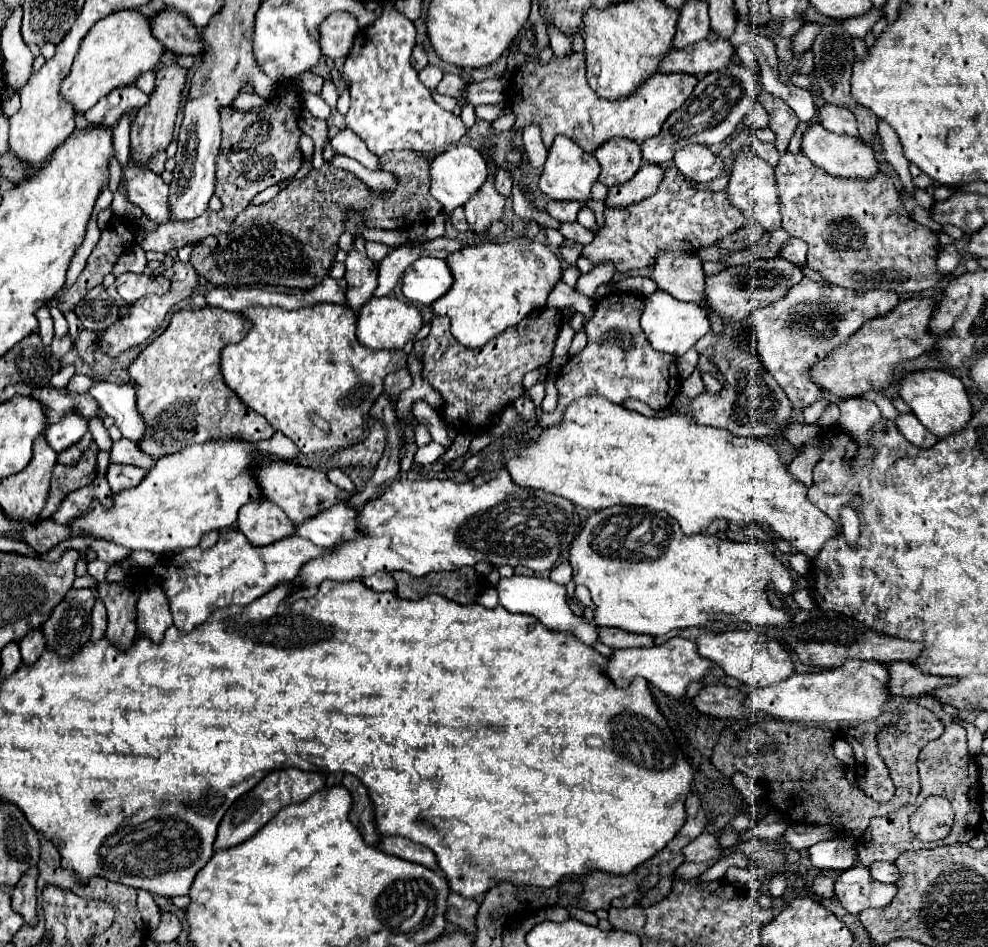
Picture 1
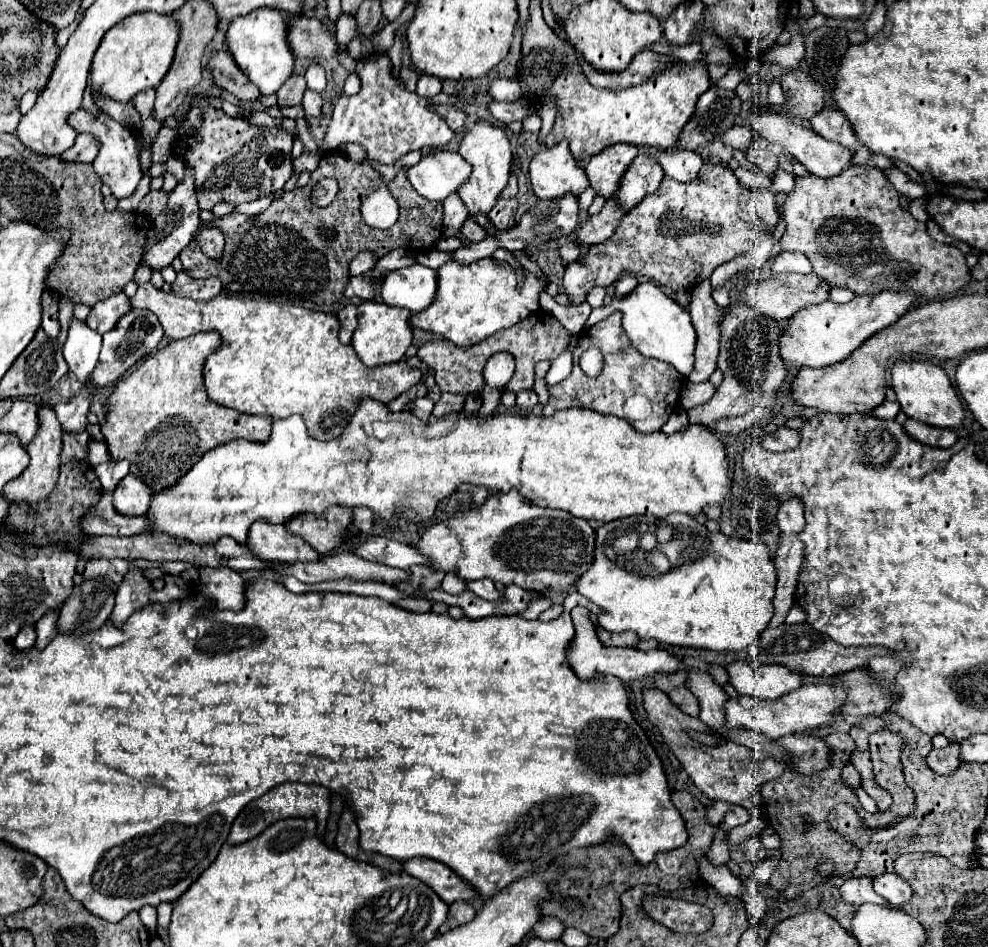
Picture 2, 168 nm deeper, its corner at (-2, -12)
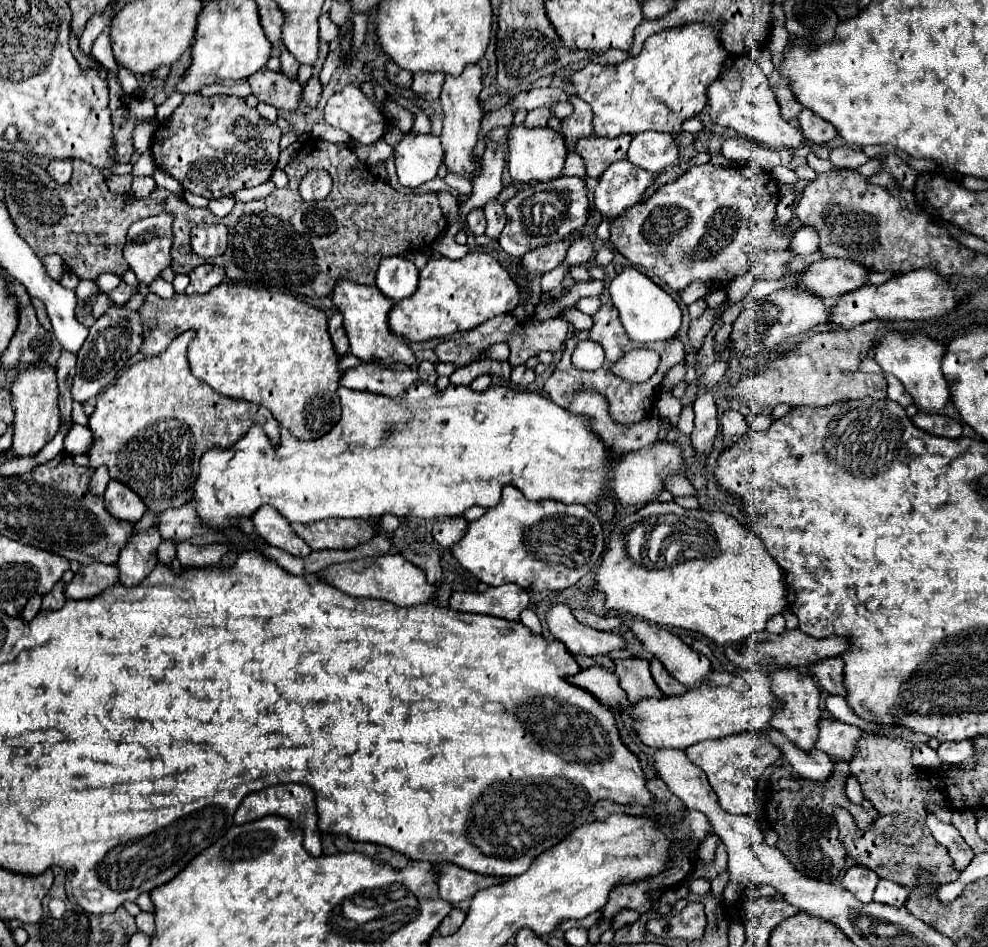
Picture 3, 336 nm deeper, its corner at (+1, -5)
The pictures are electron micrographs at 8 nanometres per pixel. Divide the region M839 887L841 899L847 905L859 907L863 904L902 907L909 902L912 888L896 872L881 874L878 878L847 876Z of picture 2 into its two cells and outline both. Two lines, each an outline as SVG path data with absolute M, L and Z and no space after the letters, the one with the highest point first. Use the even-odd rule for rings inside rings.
M896 872L881 874L878 878L872 879L872 883L876 894L882 896L888 905L902 907L911 899L911 886Z
M847 876L843 884L839 887L841 899L847 905L859 907L863 904L876 904L887 906L888 902L882 896L876 894L873 888L872 878L867 876L852 877Z

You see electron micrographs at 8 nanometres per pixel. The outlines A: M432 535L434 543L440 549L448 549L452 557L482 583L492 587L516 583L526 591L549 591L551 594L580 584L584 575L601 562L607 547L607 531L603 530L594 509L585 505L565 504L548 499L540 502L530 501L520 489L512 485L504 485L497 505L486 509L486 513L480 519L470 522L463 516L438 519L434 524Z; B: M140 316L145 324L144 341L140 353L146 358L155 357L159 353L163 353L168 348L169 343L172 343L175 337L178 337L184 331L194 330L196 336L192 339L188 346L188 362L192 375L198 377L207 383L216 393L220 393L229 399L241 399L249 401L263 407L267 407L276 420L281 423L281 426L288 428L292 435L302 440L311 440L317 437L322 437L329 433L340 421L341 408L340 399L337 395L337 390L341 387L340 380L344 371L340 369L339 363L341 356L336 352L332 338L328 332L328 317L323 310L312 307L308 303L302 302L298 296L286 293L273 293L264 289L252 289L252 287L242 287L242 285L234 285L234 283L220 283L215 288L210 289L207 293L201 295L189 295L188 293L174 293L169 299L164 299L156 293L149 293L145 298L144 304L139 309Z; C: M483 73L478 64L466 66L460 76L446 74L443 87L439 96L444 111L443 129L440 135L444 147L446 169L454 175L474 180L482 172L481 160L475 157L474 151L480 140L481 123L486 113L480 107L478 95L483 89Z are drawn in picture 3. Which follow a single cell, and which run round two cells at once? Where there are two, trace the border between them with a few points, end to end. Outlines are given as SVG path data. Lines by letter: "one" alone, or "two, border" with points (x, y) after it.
A: two, border (468, 522), (465, 530), (449, 549)
B: one
C: one

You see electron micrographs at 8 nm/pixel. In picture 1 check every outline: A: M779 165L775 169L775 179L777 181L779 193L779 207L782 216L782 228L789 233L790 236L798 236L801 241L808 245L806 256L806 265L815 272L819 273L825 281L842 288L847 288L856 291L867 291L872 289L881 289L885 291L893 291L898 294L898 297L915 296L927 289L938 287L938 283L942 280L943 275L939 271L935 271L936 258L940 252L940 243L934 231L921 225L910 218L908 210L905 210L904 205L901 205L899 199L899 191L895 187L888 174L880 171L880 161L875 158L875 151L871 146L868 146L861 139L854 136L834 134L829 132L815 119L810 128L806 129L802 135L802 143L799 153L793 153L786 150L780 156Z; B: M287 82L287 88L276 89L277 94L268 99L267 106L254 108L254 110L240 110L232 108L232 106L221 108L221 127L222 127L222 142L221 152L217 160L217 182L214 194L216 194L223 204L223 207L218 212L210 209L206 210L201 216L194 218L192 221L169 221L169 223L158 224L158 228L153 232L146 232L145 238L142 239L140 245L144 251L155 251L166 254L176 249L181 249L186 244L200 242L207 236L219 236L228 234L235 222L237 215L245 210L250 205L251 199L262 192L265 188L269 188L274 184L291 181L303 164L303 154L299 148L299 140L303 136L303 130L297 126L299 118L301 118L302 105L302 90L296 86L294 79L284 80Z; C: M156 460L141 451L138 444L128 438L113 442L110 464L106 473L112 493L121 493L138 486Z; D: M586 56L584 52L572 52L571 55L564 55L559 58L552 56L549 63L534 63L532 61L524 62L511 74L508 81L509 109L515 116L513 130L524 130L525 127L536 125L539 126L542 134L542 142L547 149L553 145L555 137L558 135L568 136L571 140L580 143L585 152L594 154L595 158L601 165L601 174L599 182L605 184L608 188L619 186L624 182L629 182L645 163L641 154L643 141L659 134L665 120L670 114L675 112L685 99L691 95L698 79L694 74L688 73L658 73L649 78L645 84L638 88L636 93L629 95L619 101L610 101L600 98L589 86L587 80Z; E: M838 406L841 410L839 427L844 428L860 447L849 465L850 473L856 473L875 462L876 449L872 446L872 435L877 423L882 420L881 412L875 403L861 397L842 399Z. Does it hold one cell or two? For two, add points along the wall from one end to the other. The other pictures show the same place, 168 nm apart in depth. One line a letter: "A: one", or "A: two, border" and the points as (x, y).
A: two, border (801, 150), (810, 161), (827, 172), (840, 177), (867, 182), (879, 170)
B: one
C: two, border (110, 463), (132, 464), (140, 466), (146, 471)
D: two, border (640, 144), (627, 137), (614, 137), (605, 141), (593, 153)
E: one

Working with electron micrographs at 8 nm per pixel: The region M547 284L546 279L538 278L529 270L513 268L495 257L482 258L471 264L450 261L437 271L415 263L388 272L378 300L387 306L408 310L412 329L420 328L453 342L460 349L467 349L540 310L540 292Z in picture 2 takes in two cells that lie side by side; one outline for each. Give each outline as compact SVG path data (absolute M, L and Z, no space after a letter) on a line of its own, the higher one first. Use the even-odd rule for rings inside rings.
M495 257L482 258L471 264L450 261L437 270L438 291L434 302L409 317L412 329L420 328L453 342L460 349L478 344L491 334L515 326L530 314L540 310L539 296L548 281L525 269L511 267Z
M415 263L388 272L378 300L387 306L404 308L414 315L434 302L437 291L437 271Z

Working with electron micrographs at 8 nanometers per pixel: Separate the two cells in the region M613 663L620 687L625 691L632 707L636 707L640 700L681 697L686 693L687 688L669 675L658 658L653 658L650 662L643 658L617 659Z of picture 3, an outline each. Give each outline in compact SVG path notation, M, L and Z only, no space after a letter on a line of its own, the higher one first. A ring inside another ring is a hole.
M617 659L613 663L616 666L615 673L619 677L620 687L625 691L632 707L636 707L640 700L665 697L652 678L650 662L647 659Z
M658 658L650 661L650 672L658 688L665 696L681 697L686 693L687 688L682 685L675 677L669 675L664 664Z

